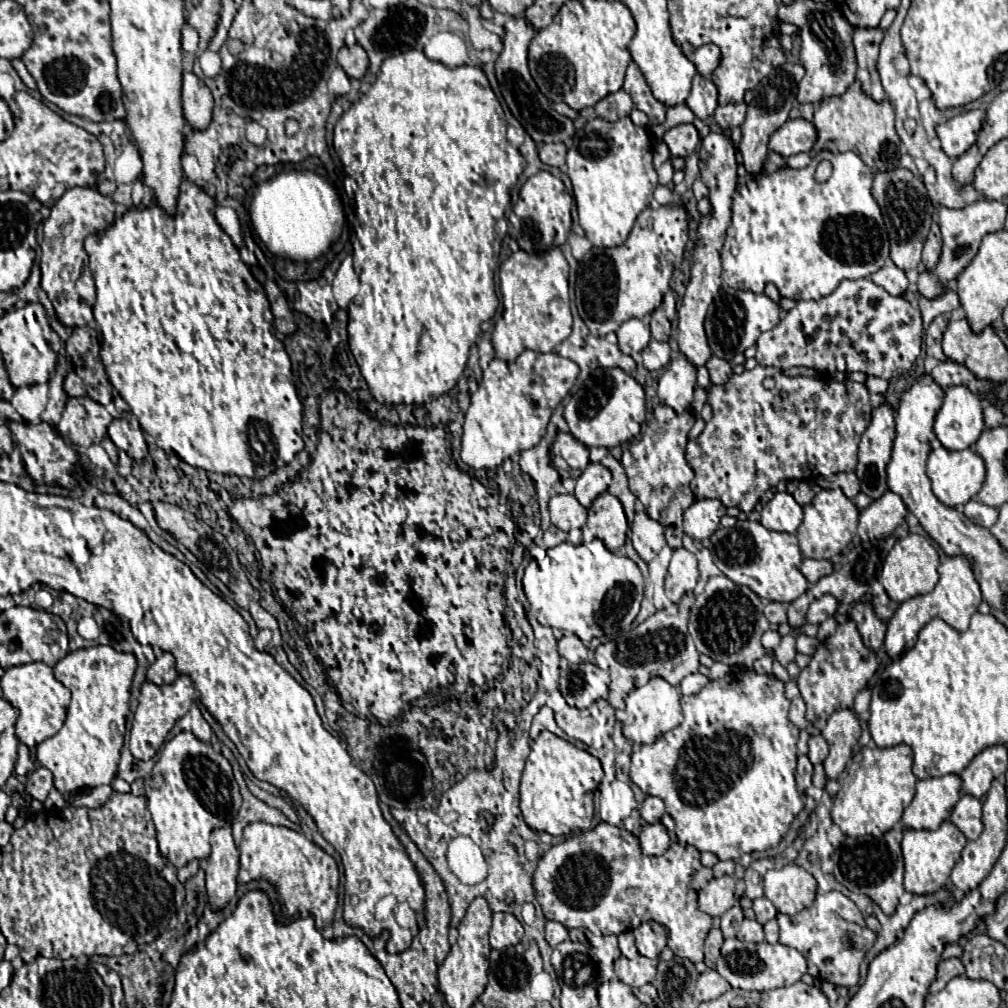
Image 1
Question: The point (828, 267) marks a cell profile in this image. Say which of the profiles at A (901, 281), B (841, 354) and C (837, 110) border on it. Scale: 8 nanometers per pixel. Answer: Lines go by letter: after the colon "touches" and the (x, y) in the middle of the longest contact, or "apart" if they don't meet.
A: touches (880, 267)
B: touches (834, 289)
C: touches (847, 151)

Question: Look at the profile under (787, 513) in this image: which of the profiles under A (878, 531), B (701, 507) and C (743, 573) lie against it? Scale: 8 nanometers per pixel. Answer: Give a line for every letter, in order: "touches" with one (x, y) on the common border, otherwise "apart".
A: apart
B: apart
C: touches (775, 531)

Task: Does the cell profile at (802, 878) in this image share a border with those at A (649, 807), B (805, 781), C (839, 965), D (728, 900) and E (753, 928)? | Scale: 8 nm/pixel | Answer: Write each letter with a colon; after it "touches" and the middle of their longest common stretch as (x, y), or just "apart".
A: apart
B: apart
C: touches (797, 912)
D: apart
E: apart

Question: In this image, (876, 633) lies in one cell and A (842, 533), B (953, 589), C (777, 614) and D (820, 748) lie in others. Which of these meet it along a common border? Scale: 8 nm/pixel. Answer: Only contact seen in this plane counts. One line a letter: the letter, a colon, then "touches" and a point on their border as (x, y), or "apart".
A: apart
B: touches (884, 635)
C: apart
D: apart

